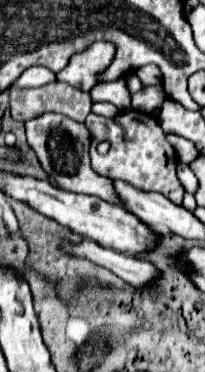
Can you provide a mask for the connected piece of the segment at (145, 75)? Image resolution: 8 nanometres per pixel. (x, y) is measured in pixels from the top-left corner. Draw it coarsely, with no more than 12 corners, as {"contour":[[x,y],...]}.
{"contour":[[144,65],[136,73],[144,87],[160,85],[156,65]]}

